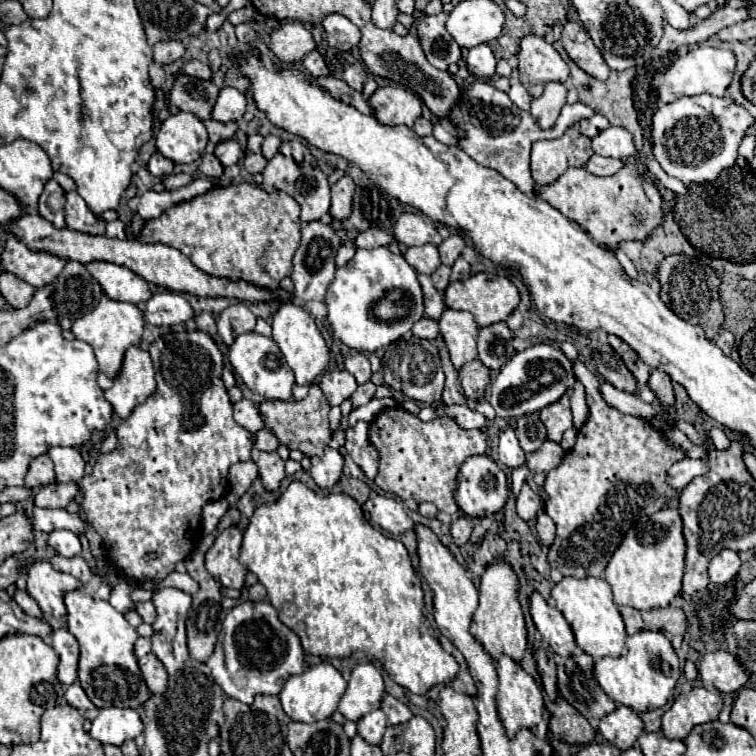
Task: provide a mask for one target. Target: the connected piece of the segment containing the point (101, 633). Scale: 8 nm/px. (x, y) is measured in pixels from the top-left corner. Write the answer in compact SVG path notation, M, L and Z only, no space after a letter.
M83 589L67 591L65 605L67 629L81 649L79 683L87 697L97 707L139 707L145 703L149 699L149 689L137 667L137 657L133 655L133 645L139 637L137 631L109 601L95 601Z

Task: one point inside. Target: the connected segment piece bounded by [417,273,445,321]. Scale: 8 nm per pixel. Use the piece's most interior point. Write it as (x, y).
(434, 305)

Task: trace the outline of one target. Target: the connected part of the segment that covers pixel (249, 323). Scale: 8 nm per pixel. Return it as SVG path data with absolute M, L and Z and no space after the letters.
M235 303L235 305L229 305L219 315L217 327L219 327L221 339L227 345L231 345L237 335L249 333L249 331L255 329L255 315L251 313L251 309L245 303Z

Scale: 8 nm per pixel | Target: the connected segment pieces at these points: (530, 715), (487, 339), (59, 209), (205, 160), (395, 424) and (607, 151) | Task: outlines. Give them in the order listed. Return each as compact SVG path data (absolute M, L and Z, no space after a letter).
M501 655L497 661L497 675L499 675L499 691L497 691L497 711L499 719L505 725L509 737L513 737L521 727L535 727L543 717L543 695L535 679L523 671L523 667L513 661L509 655Z
M493 323L489 327L481 327L479 331L479 361L489 369L501 369L511 355L515 355L515 349L511 345L513 333L507 327L507 323Z
M49 179L47 187L43 189L43 195L39 197L37 209L39 209L39 215L49 223L53 223L55 227L65 227L63 199L65 199L65 191L61 189L61 185L55 179Z
M205 153L201 157L199 169L201 169L201 173L205 177L211 177L211 179L219 179L223 175L223 165L221 165L221 161L213 153Z
M387 407L371 421L369 441L379 453L379 473L375 483L383 491L401 497L403 501L431 501L439 511L455 515L459 513L459 507L453 499L457 471L467 457L483 455L487 451L489 433L479 429L465 431L447 417L425 423L403 407Z
M609 127L609 129L601 131L597 137L591 139L591 147L601 157L613 157L613 159L621 159L621 161L625 161L627 157L631 157L635 153L633 137L623 127Z

